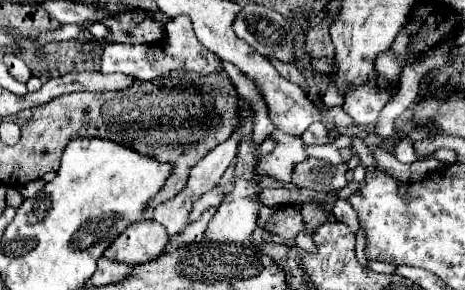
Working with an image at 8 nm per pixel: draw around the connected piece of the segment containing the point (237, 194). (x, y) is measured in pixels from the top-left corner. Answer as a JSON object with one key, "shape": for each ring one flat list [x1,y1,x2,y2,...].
{"shape":[[237,178,205,230,207,240,217,244,245,242,255,230,259,208,259,186]]}

